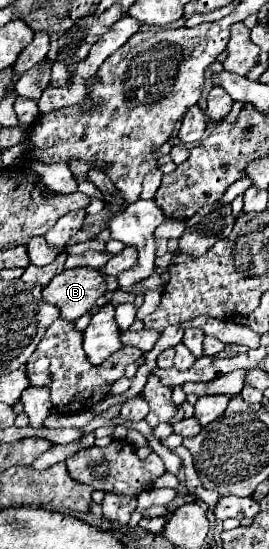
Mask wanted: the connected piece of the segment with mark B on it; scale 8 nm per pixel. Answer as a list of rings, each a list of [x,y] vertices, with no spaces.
[[[79,267],[53,277],[43,289],[43,301],[57,305],[61,319],[77,321],[81,315],[91,311],[105,291],[107,287],[101,271]]]

